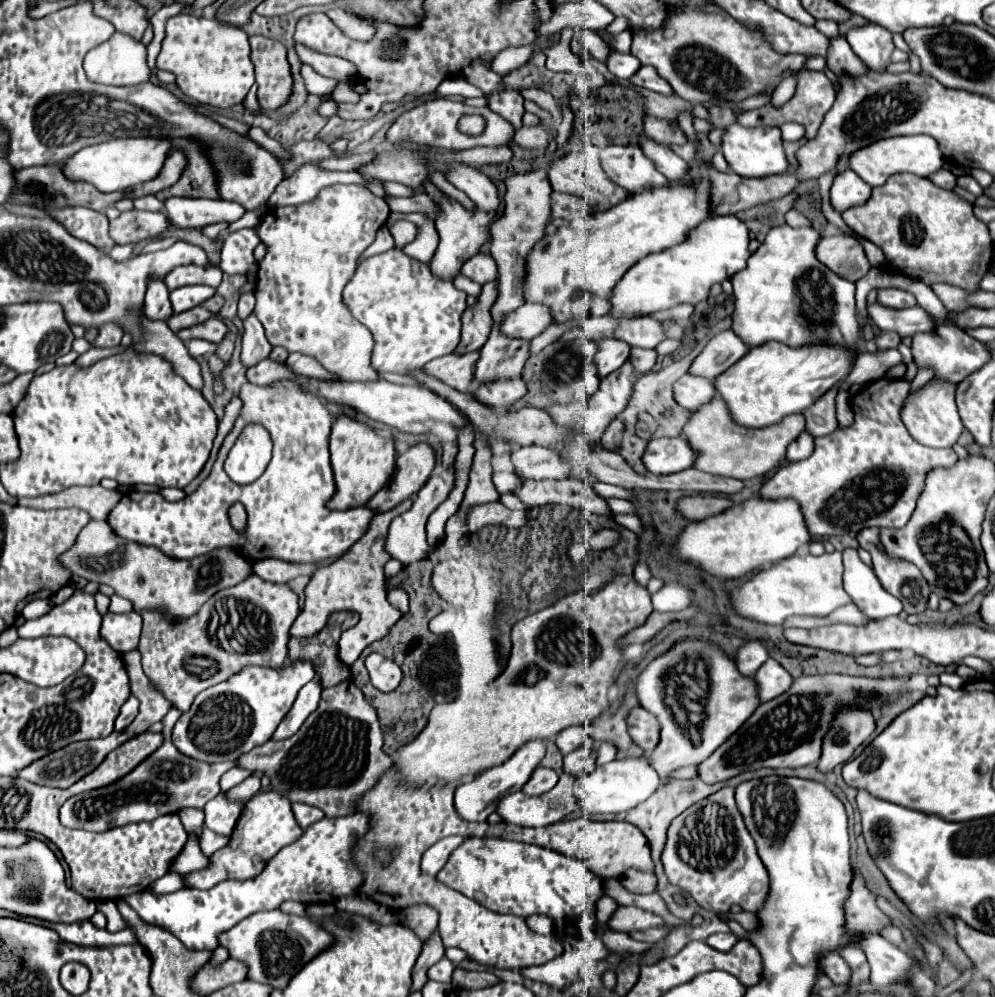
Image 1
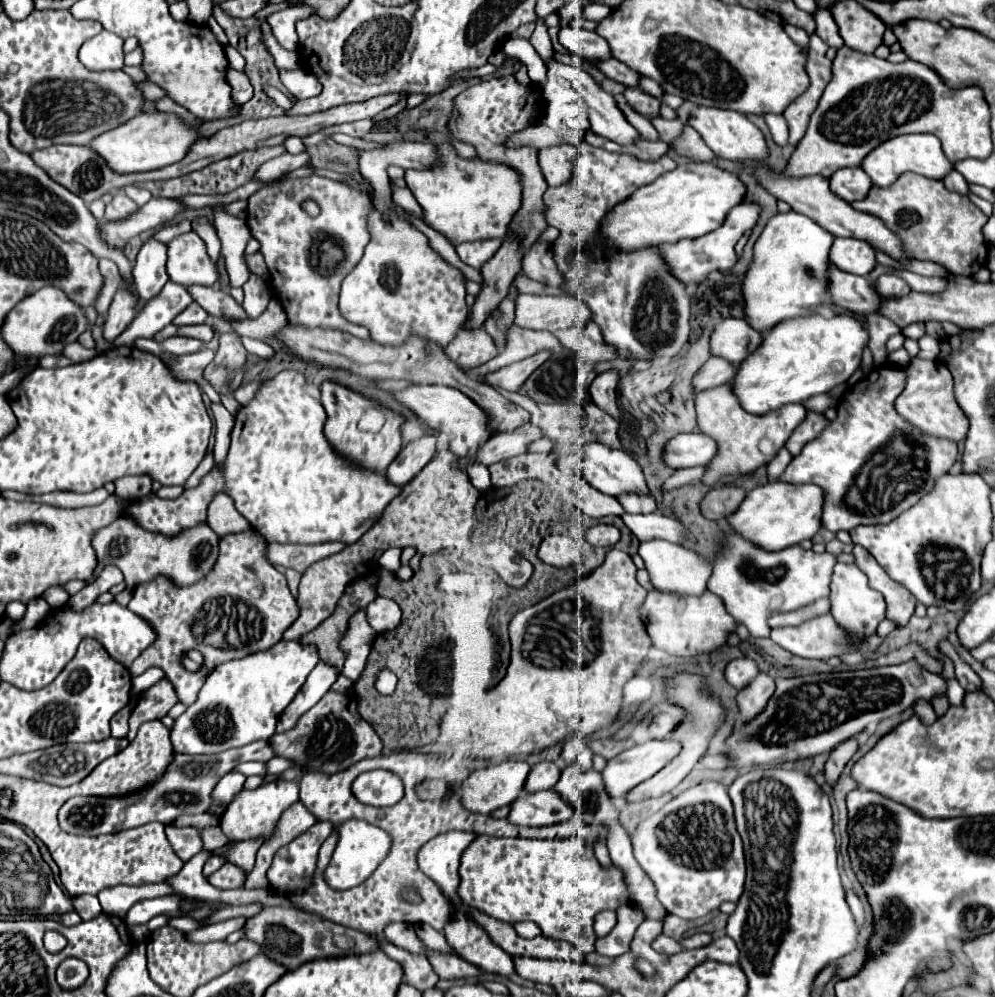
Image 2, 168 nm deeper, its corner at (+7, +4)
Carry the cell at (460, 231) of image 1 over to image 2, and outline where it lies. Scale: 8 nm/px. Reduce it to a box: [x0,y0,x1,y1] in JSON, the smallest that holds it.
[405,142,521,244]

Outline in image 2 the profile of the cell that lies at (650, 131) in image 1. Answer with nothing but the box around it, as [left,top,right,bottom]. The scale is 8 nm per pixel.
[625,88,661,118]

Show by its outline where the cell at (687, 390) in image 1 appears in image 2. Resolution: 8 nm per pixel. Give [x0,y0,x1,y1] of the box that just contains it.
[693,356,737,390]

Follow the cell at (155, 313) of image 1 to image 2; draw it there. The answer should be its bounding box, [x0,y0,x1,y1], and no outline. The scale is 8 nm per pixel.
[133,238,169,300]

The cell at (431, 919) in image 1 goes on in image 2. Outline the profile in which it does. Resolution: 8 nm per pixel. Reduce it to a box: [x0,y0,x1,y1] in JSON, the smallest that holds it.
[429,952,485,980]

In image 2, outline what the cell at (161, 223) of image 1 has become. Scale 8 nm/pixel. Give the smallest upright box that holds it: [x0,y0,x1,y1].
[105,190,137,220]

